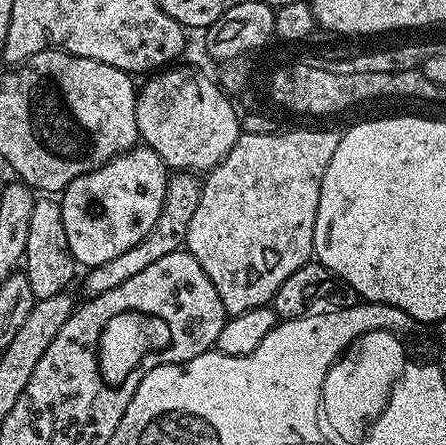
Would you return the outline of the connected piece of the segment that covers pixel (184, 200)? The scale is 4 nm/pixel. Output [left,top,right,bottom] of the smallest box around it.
[83,171,202,297]

